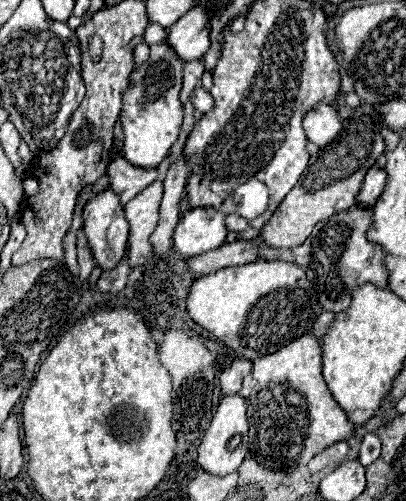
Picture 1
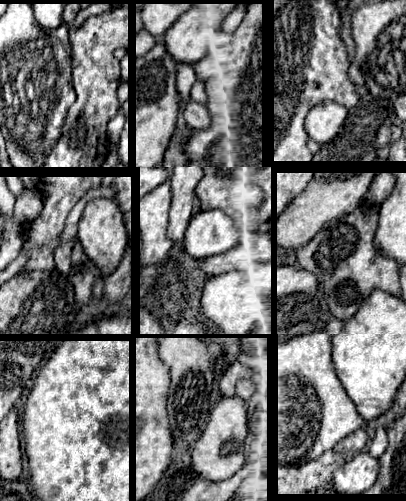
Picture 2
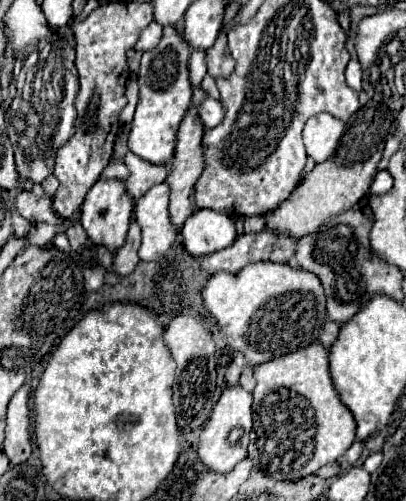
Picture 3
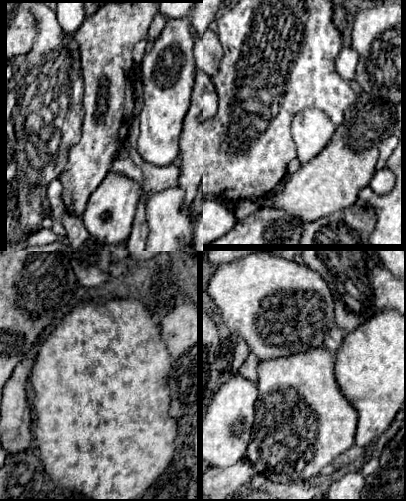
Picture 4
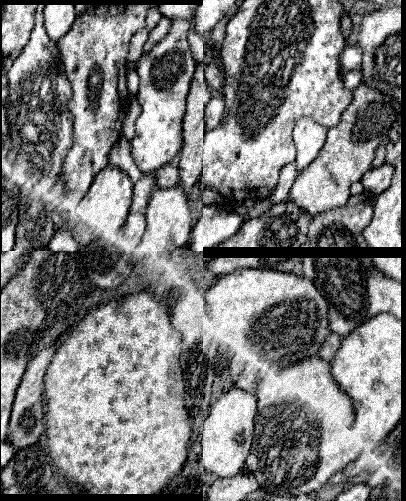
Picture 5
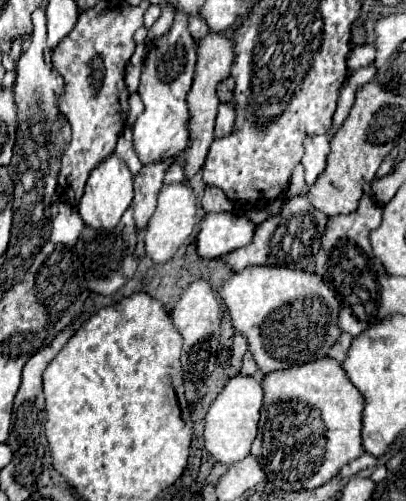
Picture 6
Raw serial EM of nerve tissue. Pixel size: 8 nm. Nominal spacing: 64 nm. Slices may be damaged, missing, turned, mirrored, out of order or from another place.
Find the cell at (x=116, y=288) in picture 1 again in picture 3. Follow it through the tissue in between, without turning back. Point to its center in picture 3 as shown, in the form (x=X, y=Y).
(x=127, y=258)

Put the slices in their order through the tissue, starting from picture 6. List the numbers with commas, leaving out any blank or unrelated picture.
6, 5, 4, 3, 2, 1

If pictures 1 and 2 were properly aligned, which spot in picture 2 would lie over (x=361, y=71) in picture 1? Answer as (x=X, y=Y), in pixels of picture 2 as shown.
(x=367, y=66)

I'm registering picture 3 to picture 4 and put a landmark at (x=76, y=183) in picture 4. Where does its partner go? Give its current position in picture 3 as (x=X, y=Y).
(x=72, y=182)

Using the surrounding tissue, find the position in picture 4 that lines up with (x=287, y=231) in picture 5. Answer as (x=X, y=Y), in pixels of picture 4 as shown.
(x=291, y=228)

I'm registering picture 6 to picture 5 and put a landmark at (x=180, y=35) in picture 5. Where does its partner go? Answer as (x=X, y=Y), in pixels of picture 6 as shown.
(x=181, y=33)

